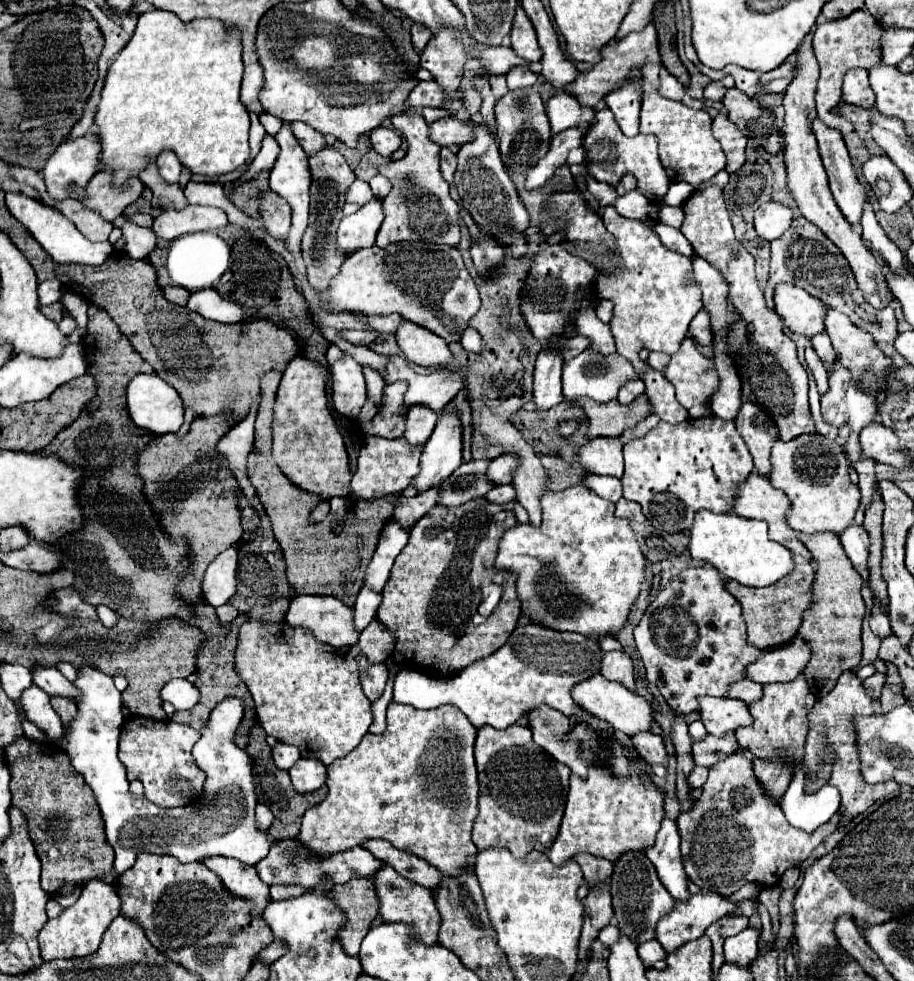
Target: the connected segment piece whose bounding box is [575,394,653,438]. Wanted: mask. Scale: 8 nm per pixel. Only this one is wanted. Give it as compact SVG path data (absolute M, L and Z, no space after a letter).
M641 394L631 406L619 406L619 402L595 402L595 400L575 400L581 404L581 408L587 412L589 418L589 436L607 436L607 438L617 438L621 436L627 428L637 426L641 420L653 414L651 404L647 394Z

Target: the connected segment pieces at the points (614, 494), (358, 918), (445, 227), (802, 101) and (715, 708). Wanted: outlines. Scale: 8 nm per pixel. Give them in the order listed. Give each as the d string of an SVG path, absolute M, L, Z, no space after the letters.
M587 474L585 476L585 486L591 488L597 496L607 498L611 502L617 502L621 498L621 480L619 478L611 478L611 476L595 476L595 474Z
M355 878L347 884L335 886L331 898L347 914L347 924L341 930L339 938L347 954L357 956L361 940L369 932L371 922L379 914L379 898L371 878Z
M409 110L393 118L393 128L407 138L409 150L403 160L391 160L381 166L381 174L393 184L389 196L383 198L385 222L377 232L377 246L387 248L397 242L427 242L427 244L449 244L457 246L461 240L459 232L459 206L449 196L449 184L441 176L439 152L441 146L429 138L429 126L421 114Z
M811 34L803 40L801 48L795 52L795 58L799 62L797 66L797 76L795 80L787 86L785 94L783 94L783 106L785 106L785 122L783 122L783 134L785 134L785 166L787 166L787 178L789 178L789 190L799 206L799 210L803 212L803 216L813 222L815 226L819 226L823 230L823 234L843 252L843 256L847 258L855 282L859 286L859 290L863 292L865 300L873 306L873 308L885 308L889 306L895 296L891 294L887 280L881 272L881 266L877 264L875 256L871 254L871 250L867 250L867 246L863 244L863 238L855 232L855 228L845 220L845 216L841 214L839 206L833 200L833 194L829 190L827 184L827 174L819 156L819 148L817 148L817 138L813 134L813 120L817 118L817 110L815 110L815 90L817 90L817 78L819 78L819 66L815 62L815 54L811 48Z
M703 696L699 698L699 706L699 718L713 736L725 736L727 732L735 732L737 728L753 724L753 716L749 714L749 706L745 702Z

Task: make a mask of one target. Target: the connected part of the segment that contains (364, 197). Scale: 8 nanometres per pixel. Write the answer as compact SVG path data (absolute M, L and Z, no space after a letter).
M355 180L349 186L345 198L347 198L347 202L355 202L355 204L363 206L363 204L367 204L373 198L373 192L371 192L371 188L369 188L369 184L365 180Z

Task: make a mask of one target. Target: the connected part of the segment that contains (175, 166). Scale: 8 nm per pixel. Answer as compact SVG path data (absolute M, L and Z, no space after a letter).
M163 150L157 156L157 166L159 166L159 174L167 180L167 182L179 182L179 174L181 174L181 162L179 158L171 152L171 150Z

